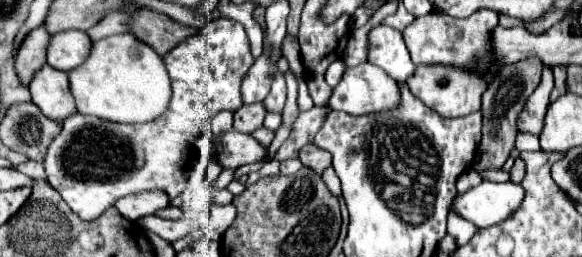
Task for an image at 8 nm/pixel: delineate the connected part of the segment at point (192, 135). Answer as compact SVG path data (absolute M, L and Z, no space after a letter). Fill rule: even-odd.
M226 18L210 20L198 34L190 36L188 40L182 40L172 52L168 52L168 56L164 56L164 64L172 80L172 102L164 116L160 116L160 120L154 120L152 124L132 126L112 124L94 116L76 114L68 116L62 122L62 132L50 144L48 154L44 158L44 168L50 186L58 190L58 194L72 208L72 212L76 212L86 222L96 220L104 210L114 206L116 200L130 194L162 190L168 194L170 200L176 198L186 184L188 172L200 160L198 140L204 138L206 120L210 124L218 112L236 112L240 108L240 80L244 78L244 72L248 72L248 68L252 66L252 60L254 58L250 54L248 36L240 24Z

